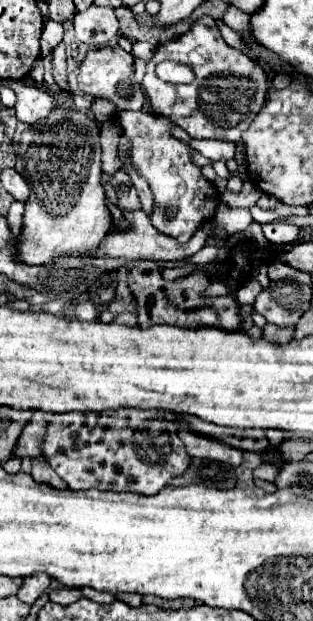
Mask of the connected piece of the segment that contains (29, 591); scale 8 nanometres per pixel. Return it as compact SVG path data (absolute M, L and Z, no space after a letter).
M36 573L32 577L24 577L24 583L18 591L18 599L32 605L48 587L50 587L50 577L46 573Z

